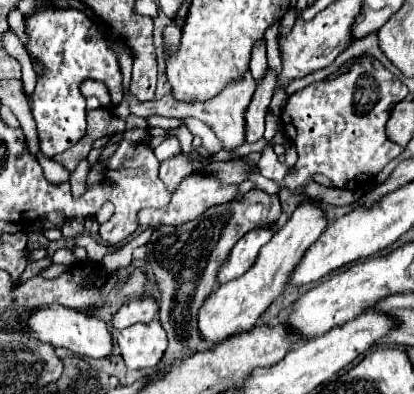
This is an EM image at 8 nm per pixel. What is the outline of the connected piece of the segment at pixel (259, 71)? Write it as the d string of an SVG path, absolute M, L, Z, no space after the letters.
M260 39L252 47L252 61L250 61L250 71L252 71L256 81L264 75L266 65L268 65L266 63L266 39Z

